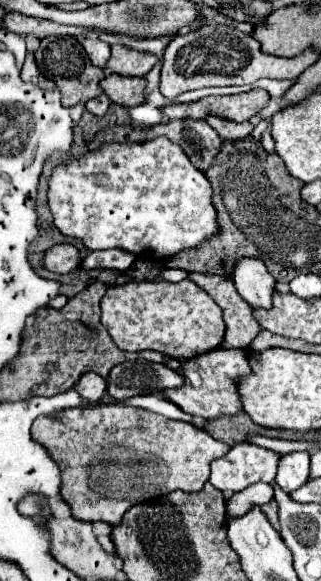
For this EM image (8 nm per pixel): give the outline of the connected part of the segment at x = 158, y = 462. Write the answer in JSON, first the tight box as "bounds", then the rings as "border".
{"bounds":[32,403,230,525],"border":[[[124,403],[74,407],[58,411],[52,417],[38,417],[32,423],[32,439],[48,449],[50,457],[60,467],[60,495],[68,503],[72,517],[82,521],[104,521],[110,525],[118,525],[122,513],[152,497],[168,495],[176,489],[198,493],[210,477],[212,459],[222,457],[230,449],[230,445],[214,439],[210,433],[194,427],[192,423],[172,421]]]}

